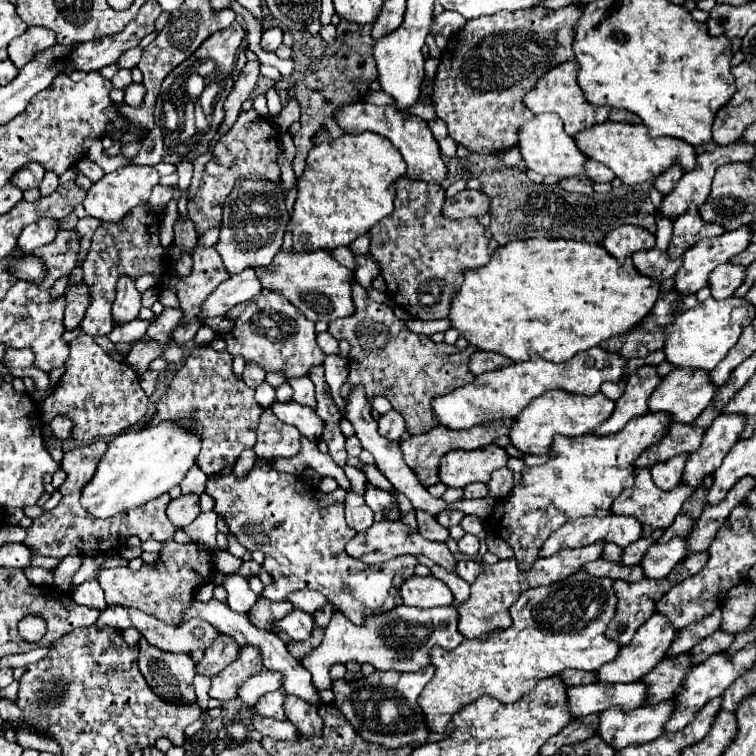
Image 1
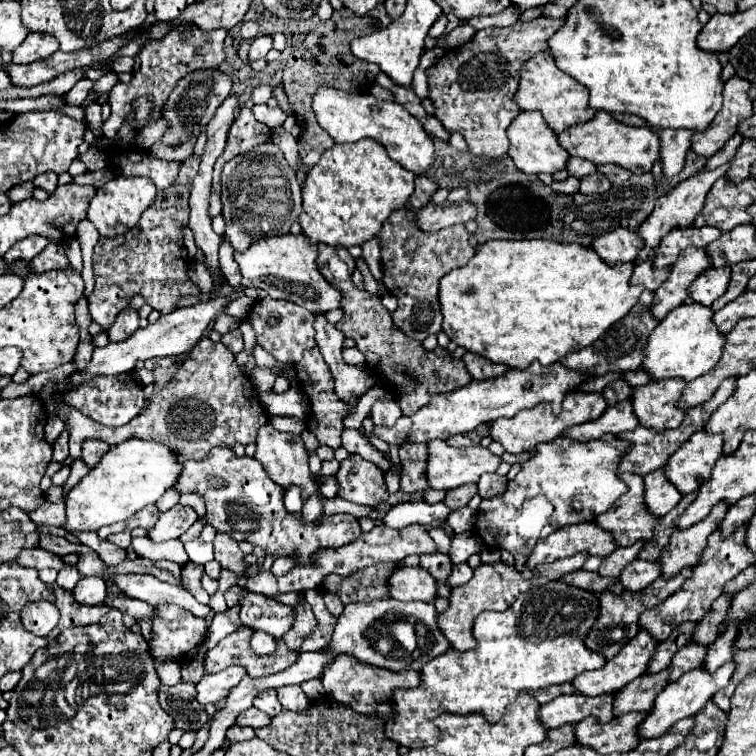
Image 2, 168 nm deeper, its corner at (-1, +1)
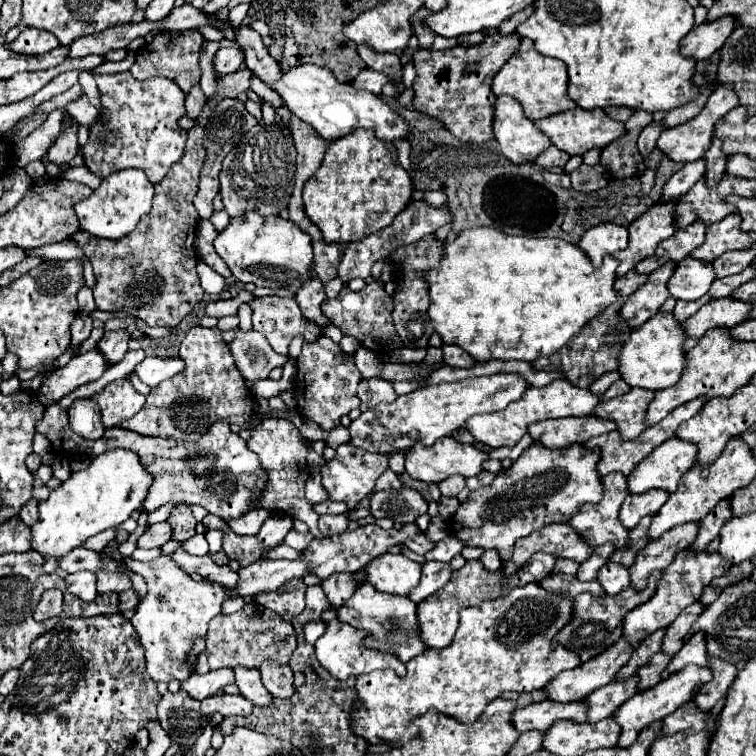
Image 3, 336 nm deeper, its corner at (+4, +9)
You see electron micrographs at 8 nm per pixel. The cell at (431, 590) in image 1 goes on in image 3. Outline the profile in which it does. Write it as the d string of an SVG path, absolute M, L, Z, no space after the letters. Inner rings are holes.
M381 554L373 558L367 568L367 582L387 594L401 594L409 592L409 588L417 586L421 578L421 564L405 558L403 554Z

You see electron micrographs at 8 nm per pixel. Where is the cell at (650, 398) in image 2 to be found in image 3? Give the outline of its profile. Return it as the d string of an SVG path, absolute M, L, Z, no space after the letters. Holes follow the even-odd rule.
M631 388L631 392L623 396L601 400L593 410L593 416L613 420L623 440L635 440L645 430L645 408L649 406L649 400L653 400L653 396L655 392Z

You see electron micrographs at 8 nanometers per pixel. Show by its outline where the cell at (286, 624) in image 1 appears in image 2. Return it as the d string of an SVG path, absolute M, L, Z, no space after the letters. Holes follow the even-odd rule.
M246 590L240 600L240 620L248 628L258 628L274 638L282 638L294 626L296 612L290 606Z

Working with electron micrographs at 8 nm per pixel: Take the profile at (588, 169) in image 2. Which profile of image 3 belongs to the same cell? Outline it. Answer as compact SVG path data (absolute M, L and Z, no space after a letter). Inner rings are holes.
M549 146L543 154L539 154L539 156L535 158L535 164L541 166L541 168L553 168L553 166L565 166L567 160L569 160L569 154L561 152L561 150L555 148L555 146Z

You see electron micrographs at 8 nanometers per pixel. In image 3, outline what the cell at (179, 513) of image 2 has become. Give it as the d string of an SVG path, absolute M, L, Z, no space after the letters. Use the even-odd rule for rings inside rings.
M159 522L159 524L149 526L149 530L137 540L137 548L161 548L169 538L171 538L169 524Z

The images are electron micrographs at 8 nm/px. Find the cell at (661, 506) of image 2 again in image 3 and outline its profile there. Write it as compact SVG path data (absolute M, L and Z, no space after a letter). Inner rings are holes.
M645 492L645 496L625 498L625 502L621 504L621 510L619 510L619 522L625 524L627 530L635 528L635 524L643 516L657 514L659 508L665 504L667 496L669 496L667 492Z

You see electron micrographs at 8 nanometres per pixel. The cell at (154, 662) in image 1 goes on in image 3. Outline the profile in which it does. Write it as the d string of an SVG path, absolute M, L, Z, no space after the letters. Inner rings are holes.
M179 690L177 694L167 692L157 706L161 728L169 732L171 740L183 754L193 748L197 736L207 726L207 716L201 712L199 704L201 702L185 696L185 692Z

